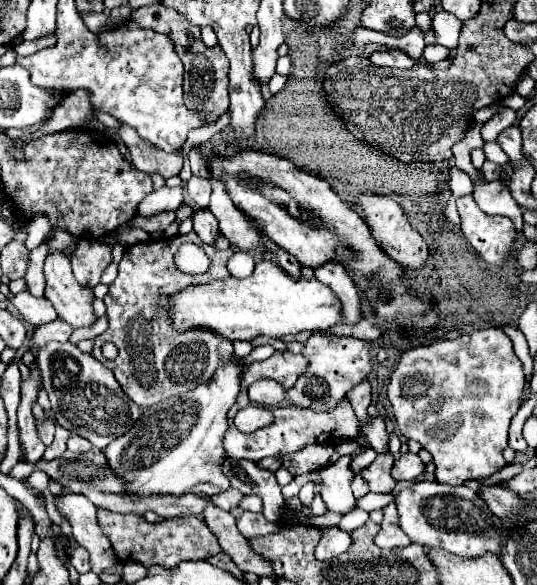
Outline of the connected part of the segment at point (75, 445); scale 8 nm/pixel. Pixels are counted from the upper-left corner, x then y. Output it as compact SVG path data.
M71 434L69 442L67 442L67 448L71 452L89 452L89 450L93 450L93 444L89 444L89 440L85 440L85 438L77 436L77 434Z

